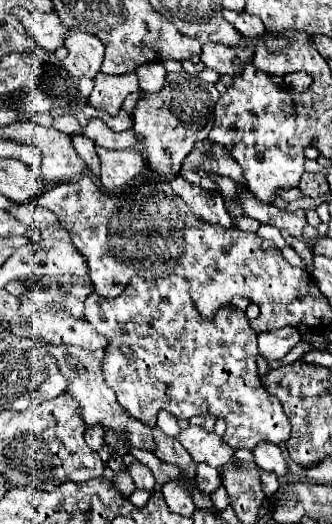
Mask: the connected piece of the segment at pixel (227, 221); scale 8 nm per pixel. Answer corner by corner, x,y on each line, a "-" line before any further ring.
176,176
170,182
170,186
172,186
172,190
176,190
176,196
184,198
184,202
188,202
188,206
192,206
192,212
196,214
196,218
200,218
208,224
220,224
230,230
236,228
234,220
226,214
222,198
218,198
216,194
212,194
196,184
186,182
182,176

